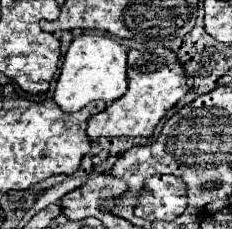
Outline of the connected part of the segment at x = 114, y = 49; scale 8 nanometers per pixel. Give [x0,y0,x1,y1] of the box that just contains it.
[54,31,128,113]

